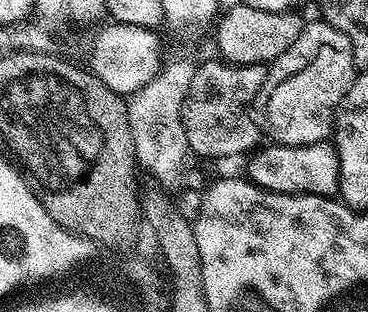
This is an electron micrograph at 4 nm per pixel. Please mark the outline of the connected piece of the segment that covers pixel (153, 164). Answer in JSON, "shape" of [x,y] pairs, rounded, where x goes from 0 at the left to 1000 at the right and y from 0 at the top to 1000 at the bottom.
{"shape":[[[508,183],[451,192],[418,253],[378,295],[359,301],[345,324],[345,378],[375,538],[386,551],[391,542],[405,564],[424,567],[435,580],[424,583],[443,599],[489,590],[503,551],[497,513],[519,490],[497,407],[495,349],[530,215],[533,199]]]}

